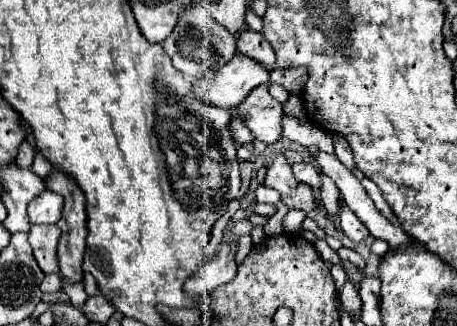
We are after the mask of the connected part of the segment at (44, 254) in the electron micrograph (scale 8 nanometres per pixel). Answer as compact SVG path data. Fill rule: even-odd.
M31 225L29 243L43 273L59 273L57 267L57 241L61 229L57 225Z

